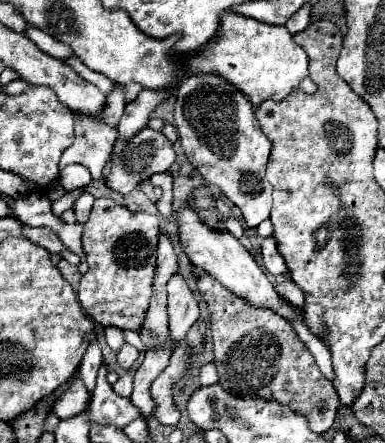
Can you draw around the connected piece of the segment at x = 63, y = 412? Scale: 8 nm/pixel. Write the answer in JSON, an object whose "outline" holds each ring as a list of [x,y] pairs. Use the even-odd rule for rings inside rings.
{"outline":[[[77,377],[71,383],[71,387],[55,401],[53,413],[57,413],[59,419],[71,419],[71,417],[75,417],[87,409],[89,399],[91,399],[91,393],[87,393],[87,387]]]}

